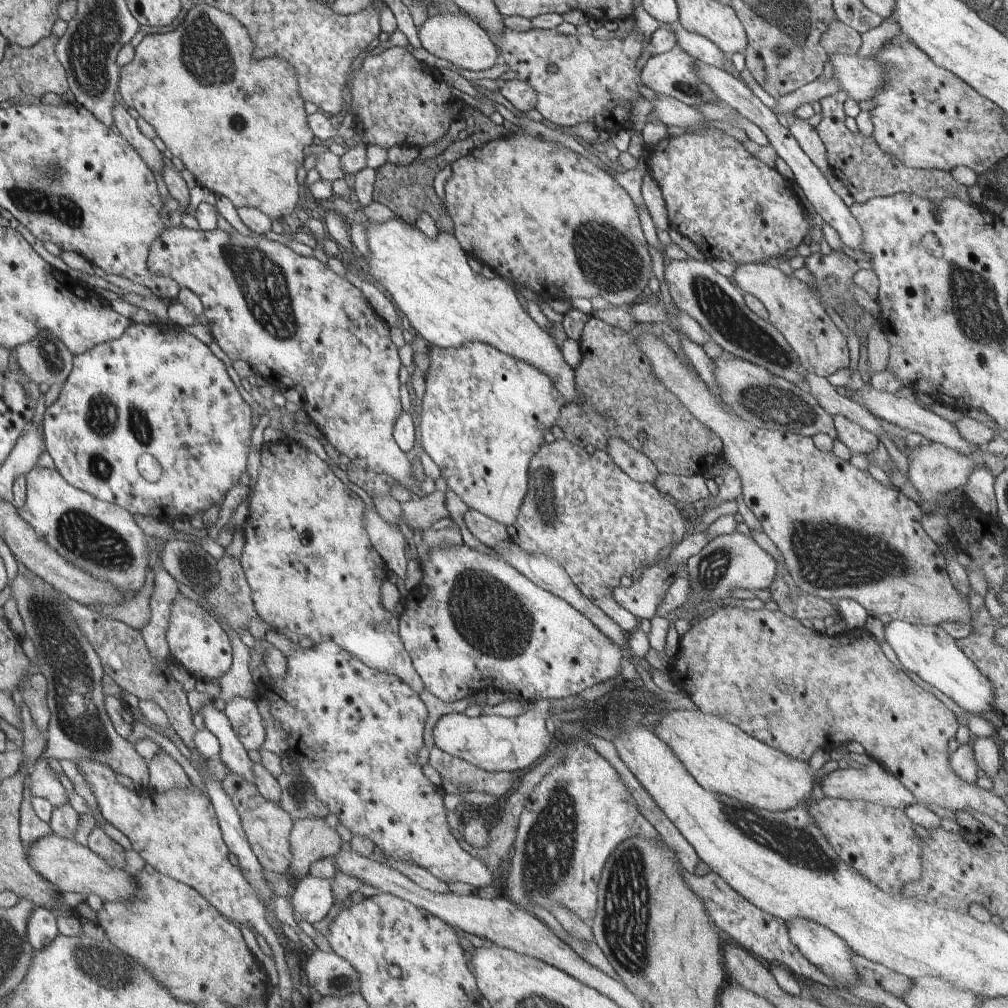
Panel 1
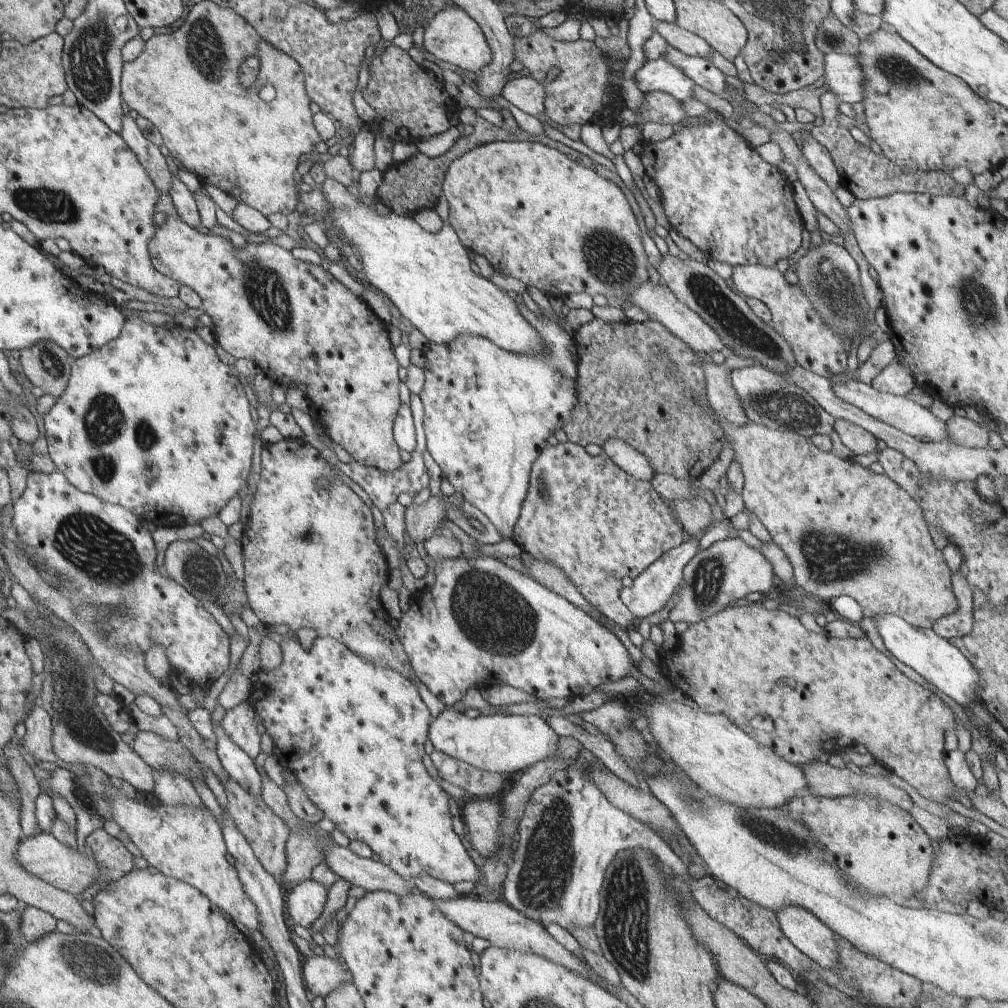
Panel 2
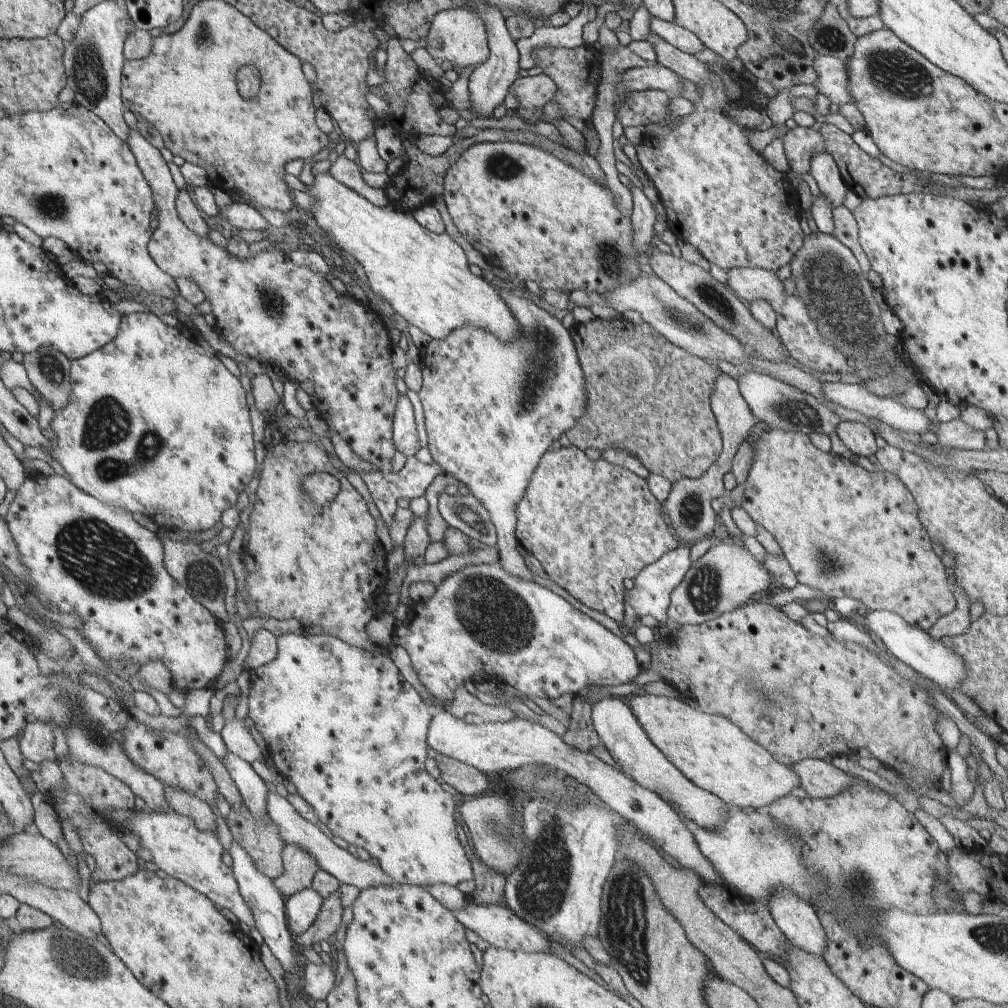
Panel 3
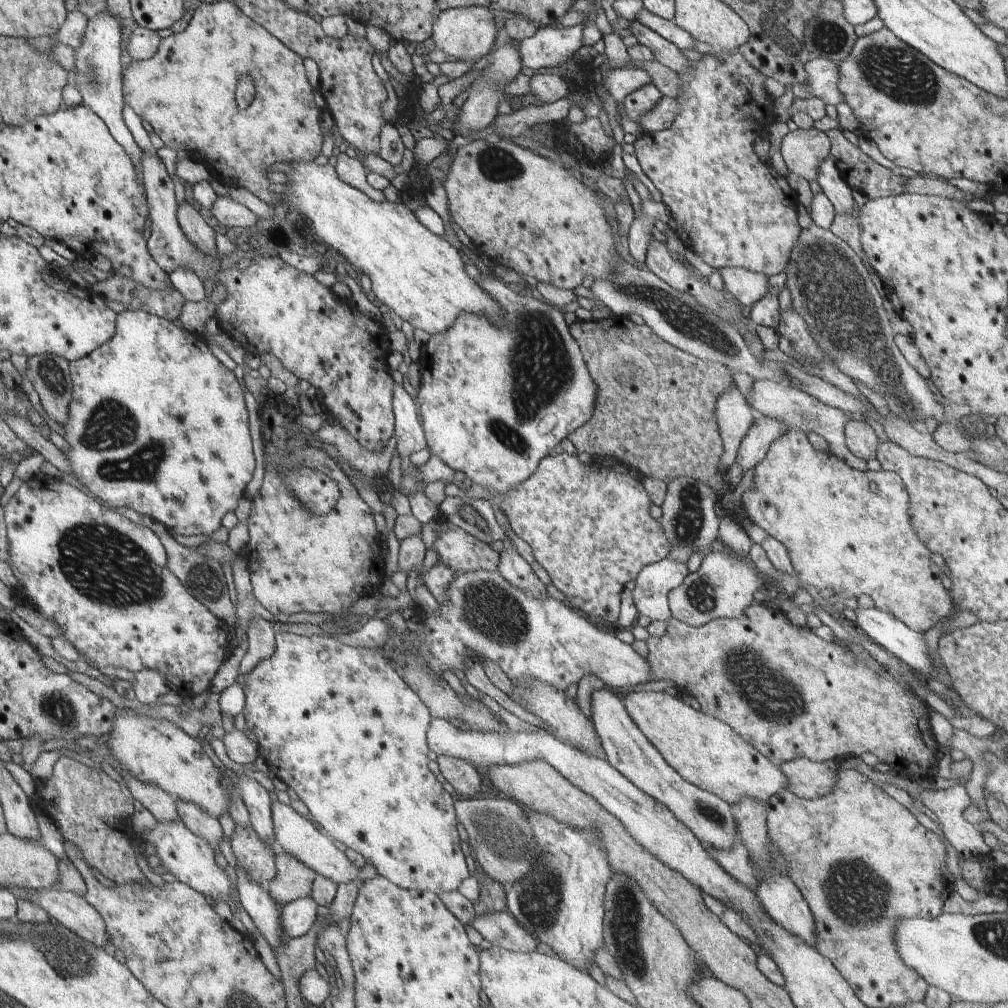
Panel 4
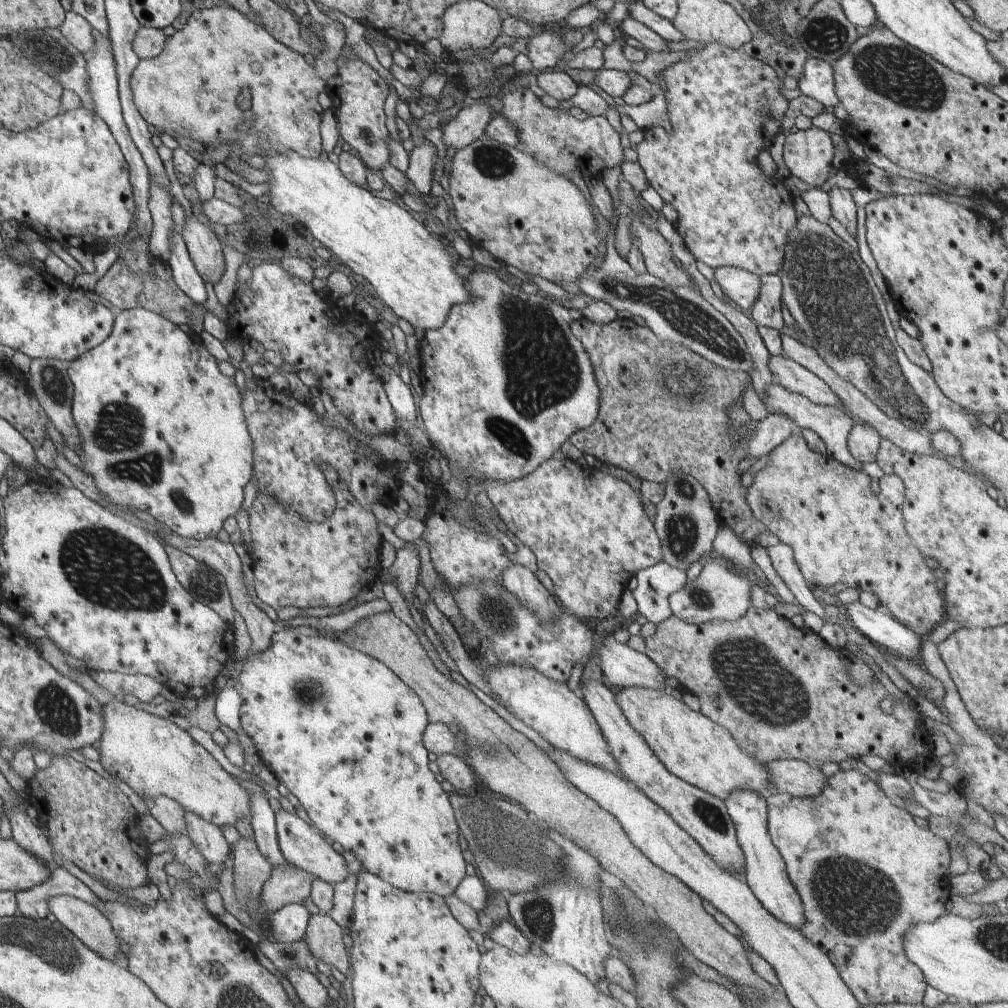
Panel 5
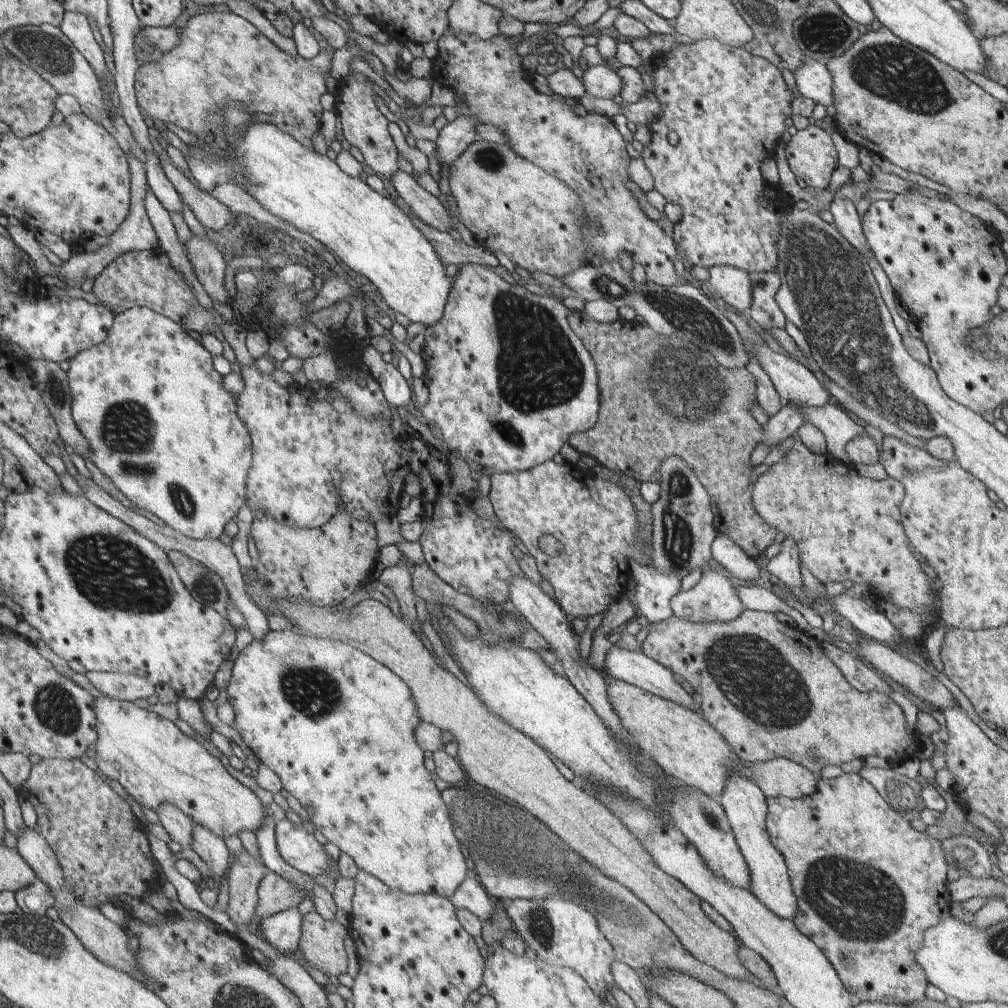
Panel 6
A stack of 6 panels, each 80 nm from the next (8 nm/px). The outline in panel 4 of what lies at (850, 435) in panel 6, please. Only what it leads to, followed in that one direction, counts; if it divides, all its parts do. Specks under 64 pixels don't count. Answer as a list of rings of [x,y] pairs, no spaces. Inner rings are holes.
[[[757,379],[754,382],[752,393],[748,397],[748,404],[754,410],[761,412],[764,417],[772,417],[782,422],[789,429],[798,429],[802,432],[819,434],[829,444],[829,452],[836,458],[844,461],[851,468],[868,471],[867,461],[854,456],[847,448],[845,441],[845,426],[848,420],[844,411],[839,408],[820,402],[816,397],[806,394],[803,390],[792,387],[784,382],[772,379]]]

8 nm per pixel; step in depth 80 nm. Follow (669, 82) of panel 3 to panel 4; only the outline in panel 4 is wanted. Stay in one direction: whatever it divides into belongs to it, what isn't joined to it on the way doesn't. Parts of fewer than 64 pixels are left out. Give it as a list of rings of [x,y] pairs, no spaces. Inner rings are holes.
[[[610,69],[609,75],[604,77],[603,86],[613,97],[618,107],[617,119],[621,122],[620,103],[625,97],[644,84],[652,83],[650,75],[643,69]]]

